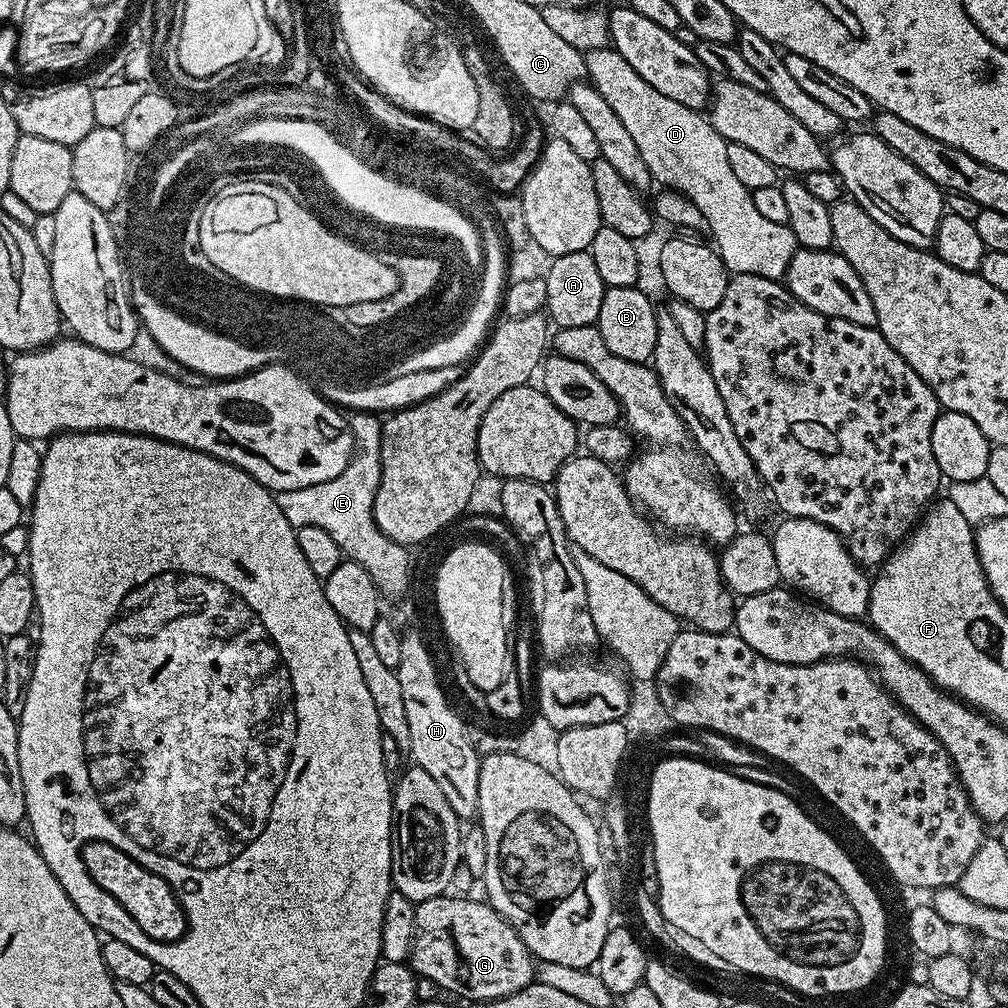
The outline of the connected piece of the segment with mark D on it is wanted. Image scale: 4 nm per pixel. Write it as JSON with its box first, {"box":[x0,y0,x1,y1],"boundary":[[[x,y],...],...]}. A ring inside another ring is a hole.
{"box":[586,46,798,281],"boundary":[[[611,46],[587,53],[586,59],[587,79],[598,90],[598,94],[610,102],[610,110],[622,118],[622,126],[626,126],[630,138],[634,138],[634,146],[638,146],[638,154],[642,154],[642,162],[646,162],[653,181],[665,189],[677,190],[698,206],[708,223],[707,231],[716,239],[714,247],[729,273],[754,274],[783,281],[788,275],[790,258],[794,258],[798,247],[794,234],[787,224],[770,222],[758,214],[750,189],[742,186],[742,182],[738,182],[738,177],[730,171],[730,161],[726,159],[728,141],[716,133],[707,115],[695,108],[682,106],[682,102],[674,102],[674,98],[666,98],[666,94],[658,94],[650,82],[642,82],[642,78],[634,74],[634,66],[630,66],[630,62],[626,62],[626,58],[622,58],[622,54],[618,54]]]}

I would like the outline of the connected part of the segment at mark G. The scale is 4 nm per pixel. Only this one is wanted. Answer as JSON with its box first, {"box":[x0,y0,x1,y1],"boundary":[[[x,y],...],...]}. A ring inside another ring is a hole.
{"box":[410,894,538,1000],"boundary":[[[445,894],[426,898],[416,904],[416,937],[412,943],[410,967],[417,977],[430,978],[445,993],[453,992],[464,1000],[504,1000],[533,983],[538,964],[512,925],[483,899]]]}

